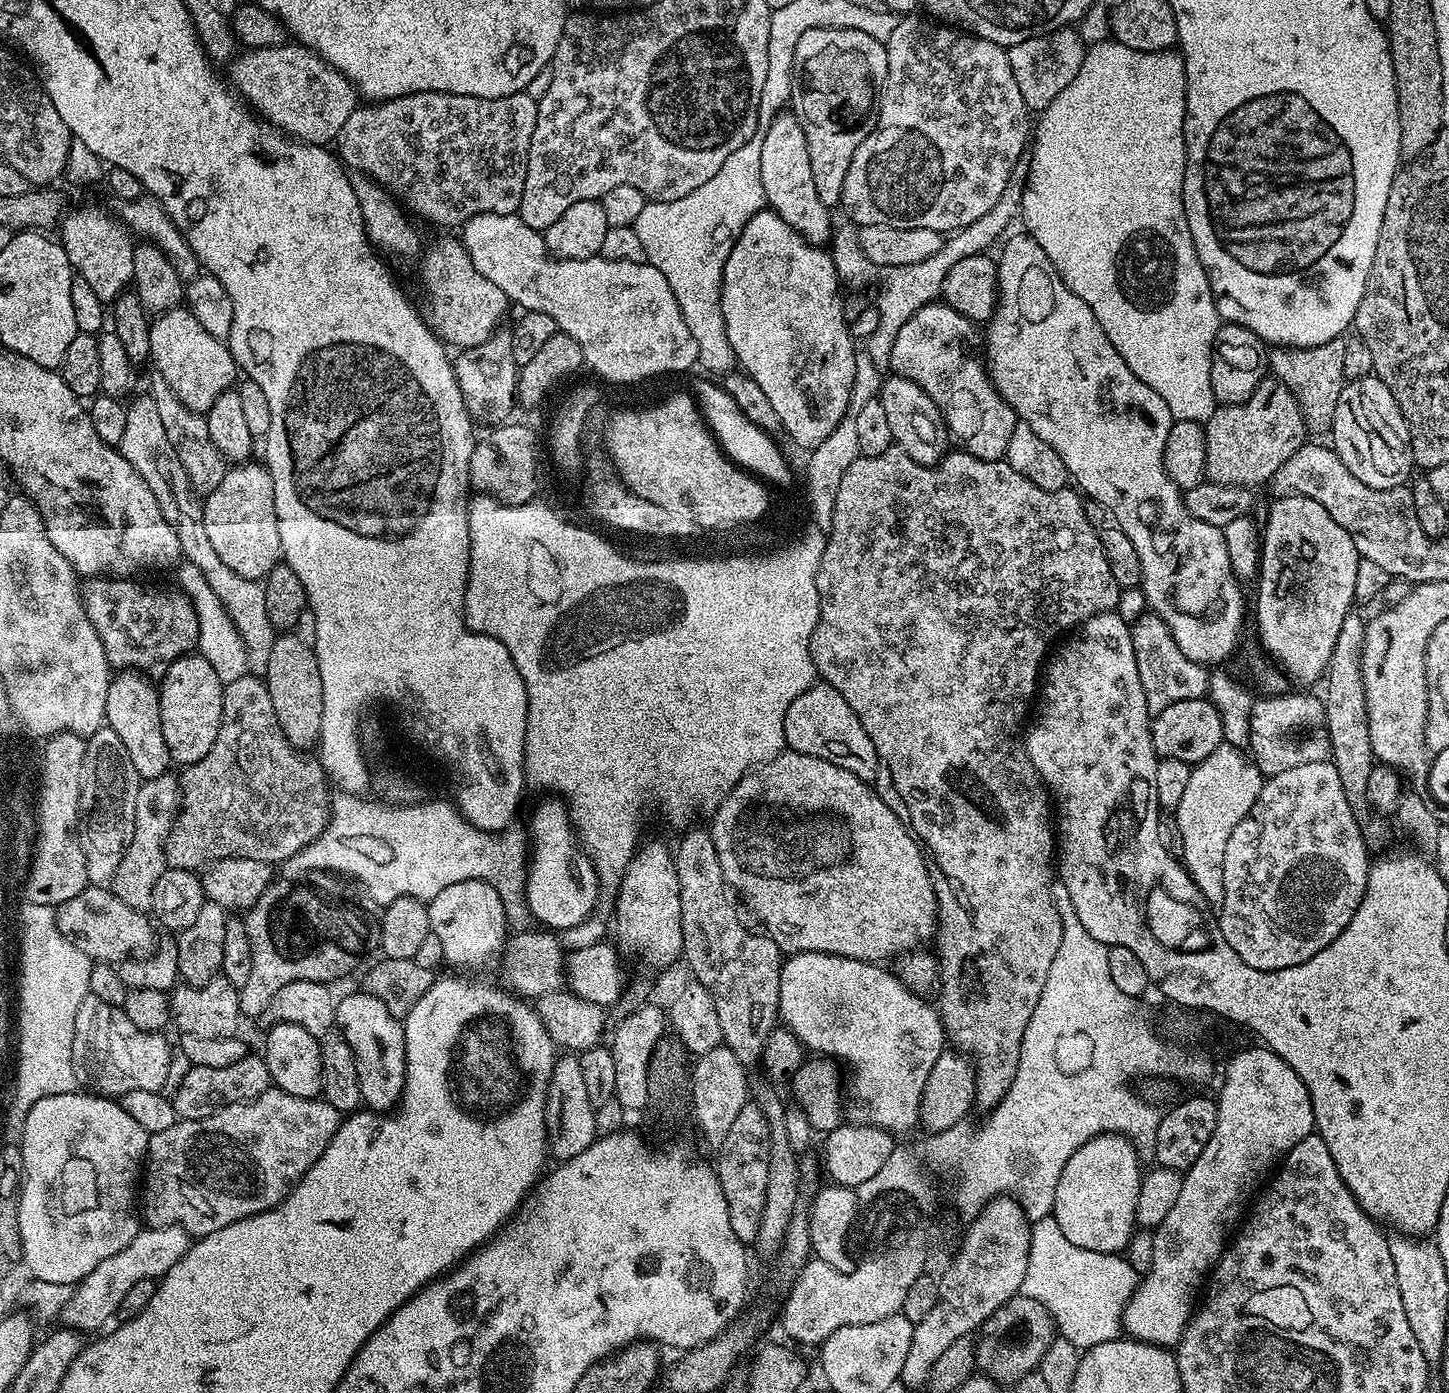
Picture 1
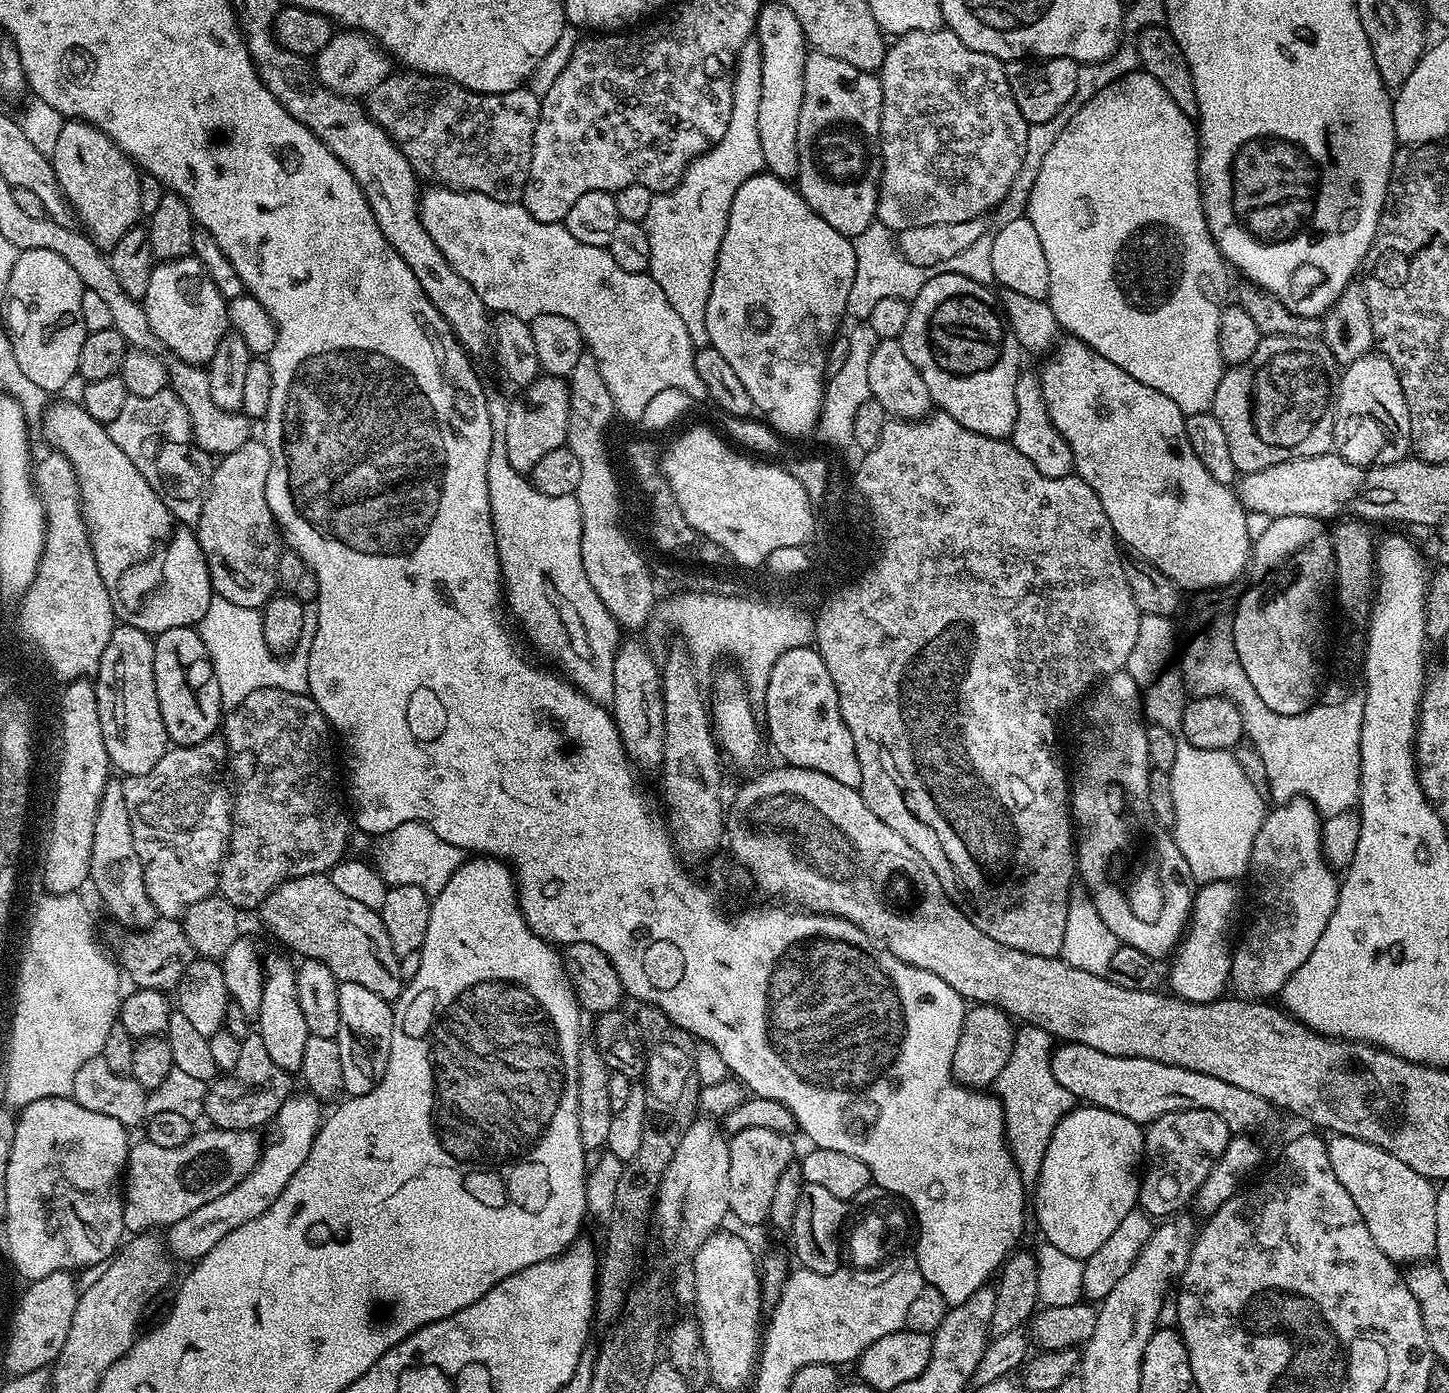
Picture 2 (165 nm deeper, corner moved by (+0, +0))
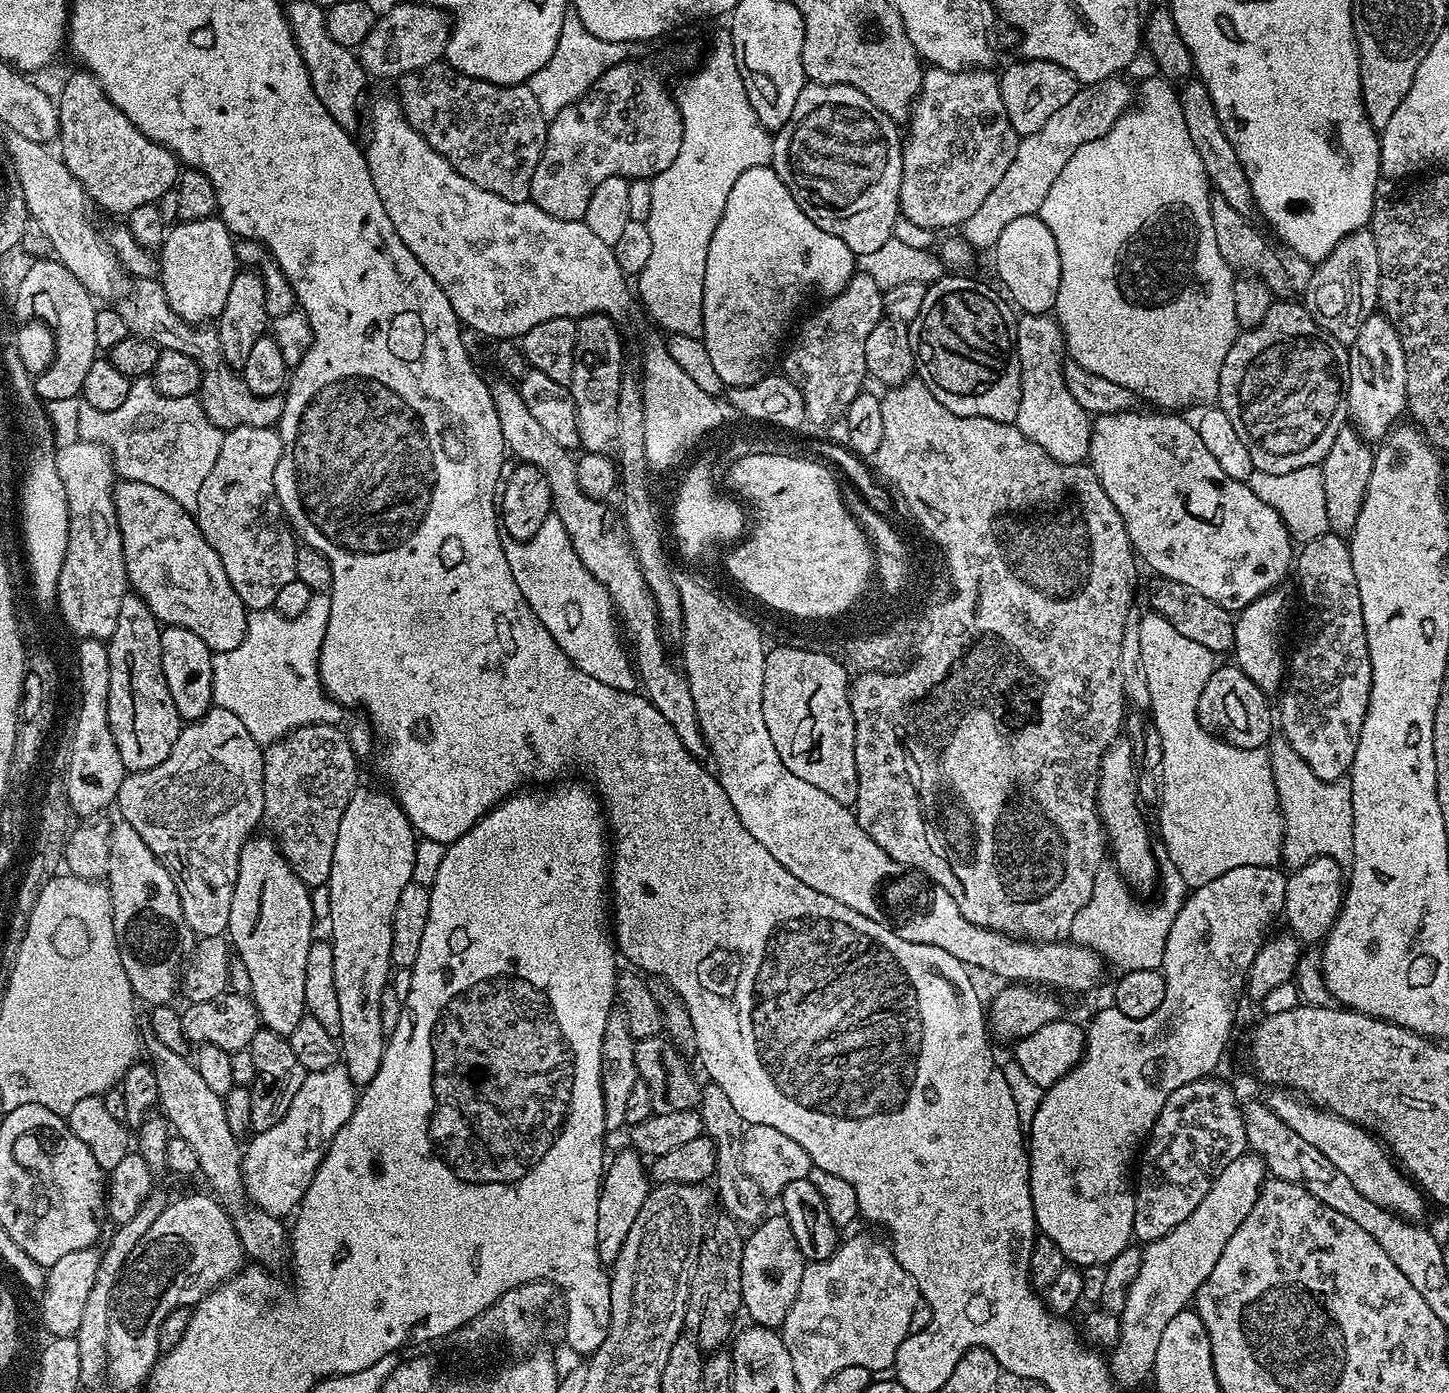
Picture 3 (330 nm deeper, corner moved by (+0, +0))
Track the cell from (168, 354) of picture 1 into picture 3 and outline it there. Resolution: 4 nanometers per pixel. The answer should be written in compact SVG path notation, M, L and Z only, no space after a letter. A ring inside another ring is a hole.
M219 218L180 220L167 229L164 244L158 250L160 257L158 279L166 294L166 302L170 302L170 308L174 310L174 314L197 326L207 325L222 314L222 306L226 306L226 298L230 295L230 282L234 282L238 271L238 261L233 245L232 233Z

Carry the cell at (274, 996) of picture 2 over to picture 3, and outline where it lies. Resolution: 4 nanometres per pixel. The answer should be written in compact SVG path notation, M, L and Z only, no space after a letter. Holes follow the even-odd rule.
M253 835L245 840L240 851L240 869L234 886L234 898L230 902L230 918L227 935L235 955L246 966L250 974L252 994L250 999L256 1003L261 1025L274 1034L288 1036L302 1022L306 1014L306 954L314 939L312 933L312 896L307 884L294 874L294 870L284 860L275 840L267 835Z

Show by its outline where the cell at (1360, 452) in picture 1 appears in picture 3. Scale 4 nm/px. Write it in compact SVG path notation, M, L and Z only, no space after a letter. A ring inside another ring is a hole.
M1383 314L1366 318L1358 338L1348 348L1350 382L1348 386L1348 414L1358 425L1365 440L1379 442L1397 427L1400 415L1408 407L1406 394L1406 358L1396 328Z

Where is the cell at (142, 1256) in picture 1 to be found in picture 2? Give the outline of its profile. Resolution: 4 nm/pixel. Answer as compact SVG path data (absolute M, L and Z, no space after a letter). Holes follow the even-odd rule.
M311 1094L303 1095L289 1096L282 1106L274 1121L276 1133L269 1144L267 1141L263 1145L256 1169L246 1174L246 1178L242 1178L242 1182L234 1186L234 1190L226 1190L222 1198L214 1198L214 1202L206 1202L206 1206L198 1206L198 1210L190 1210L186 1218L178 1218L178 1222L168 1225L166 1243L169 1252L177 1261L195 1262L210 1254L210 1250L214 1250L214 1246L218 1246L218 1242L222 1242L226 1234L258 1218L258 1214L265 1212L278 1198L278 1194L286 1190L286 1182L290 1182L290 1178L298 1174L298 1166L306 1162L306 1154L310 1154L310 1146L314 1146L314 1138L322 1123L321 1101Z

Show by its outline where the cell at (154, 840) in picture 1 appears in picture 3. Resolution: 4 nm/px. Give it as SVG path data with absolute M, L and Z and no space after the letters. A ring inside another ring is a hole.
M213 706L208 709L208 713L202 719L185 723L178 734L178 742L174 742L174 750L170 750L166 762L158 762L158 766L145 772L125 775L114 804L115 807L120 807L119 815L122 819L130 822L130 826L134 826L134 830L138 830L138 838L142 838L142 842L146 842L146 846L150 846L150 850L160 859L162 866L170 874L170 878L178 890L178 898L182 902L186 922L192 927L197 937L224 936L228 931L230 902L234 898L234 886L240 869L240 851L245 840L249 839L250 834L257 831L258 825L264 819L264 753L261 744L254 742L254 738L250 738L250 730L246 730L246 726L242 726L238 714Z

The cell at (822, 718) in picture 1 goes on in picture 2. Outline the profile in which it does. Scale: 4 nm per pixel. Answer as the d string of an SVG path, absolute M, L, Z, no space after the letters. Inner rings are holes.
M805 646L786 650L786 654L782 654L774 662L762 699L764 699L762 720L766 725L767 739L768 736L772 739L772 744L776 747L777 754L784 759L781 761L785 765L793 768L809 768L842 782L842 786L859 788L862 782L862 766L854 750L854 738L850 738L850 730L846 730L846 722L842 722L838 694L834 690L834 682L830 682L830 670L826 670L826 662L822 662L820 653L815 647Z

